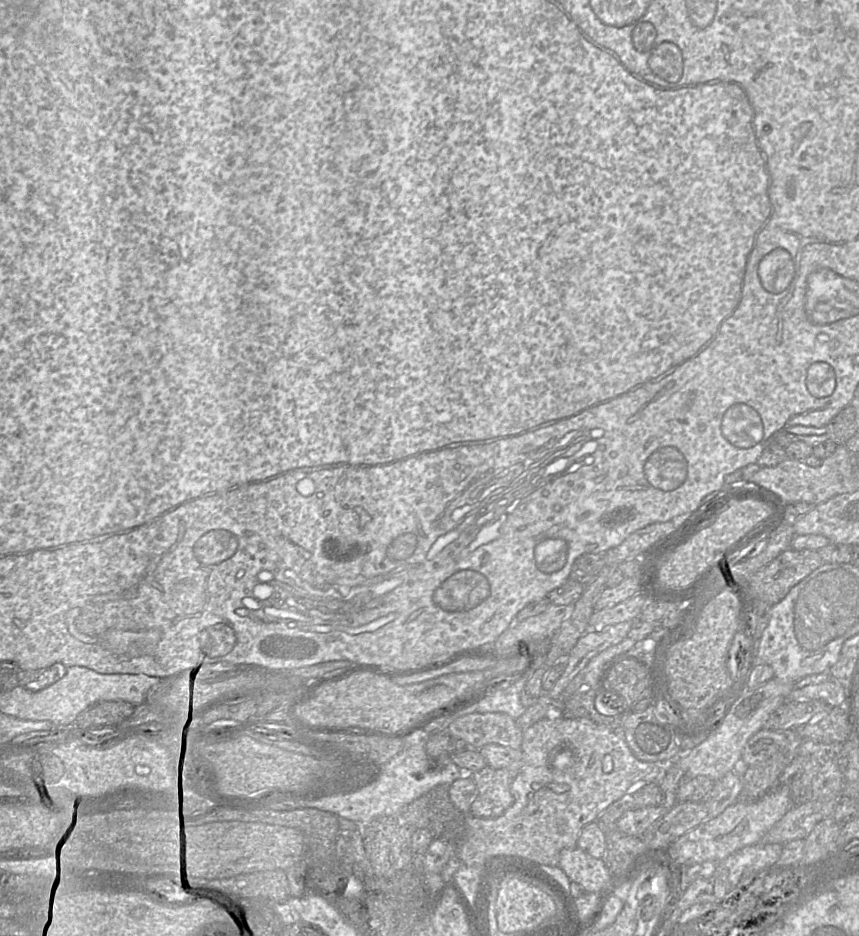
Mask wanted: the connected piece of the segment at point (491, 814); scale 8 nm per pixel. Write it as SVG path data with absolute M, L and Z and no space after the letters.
M485 766L472 774L477 797L471 805L470 815L478 818L497 818L513 803L512 773L505 769Z

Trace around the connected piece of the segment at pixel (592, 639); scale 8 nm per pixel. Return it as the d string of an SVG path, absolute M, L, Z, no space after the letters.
M623 622L601 631L587 631L578 640L566 657L566 668L553 688L547 693L551 699L559 699L560 695L574 677L588 662L607 648L624 640L632 627L632 622Z

